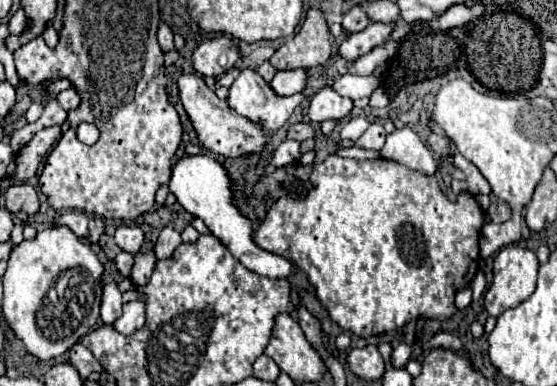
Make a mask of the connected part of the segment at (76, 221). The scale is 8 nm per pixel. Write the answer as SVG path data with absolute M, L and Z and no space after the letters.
M73 211L63 213L63 215L59 215L59 219L57 219L59 225L69 225L69 229L73 229L73 233L77 233L77 237L81 237L81 239L85 239L85 237L89 235L87 221L89 221L89 219L87 219L85 213L73 213Z

